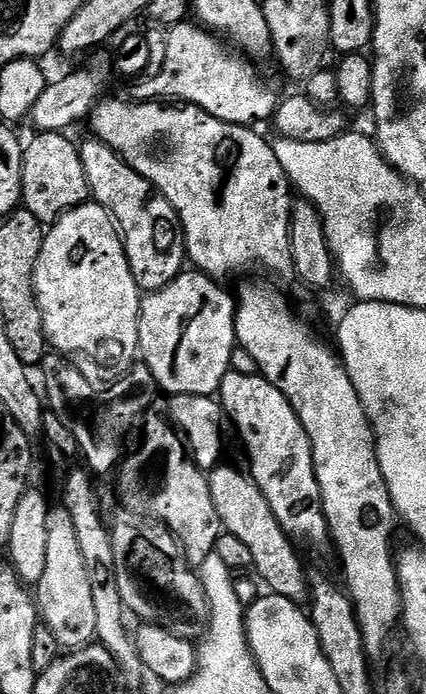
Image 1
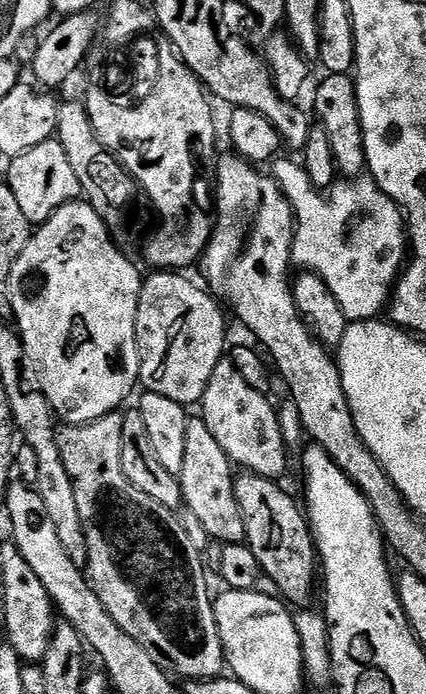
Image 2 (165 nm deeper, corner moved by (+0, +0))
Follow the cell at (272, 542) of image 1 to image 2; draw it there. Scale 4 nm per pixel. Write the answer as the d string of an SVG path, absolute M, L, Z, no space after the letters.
M202 418L189 419L186 426L186 458L182 458L182 474L180 482L181 501L192 512L203 530L220 544L241 544L245 541L245 524L237 506L236 481L234 479L234 465L228 459L226 450L218 446L218 438L210 434L210 426Z

